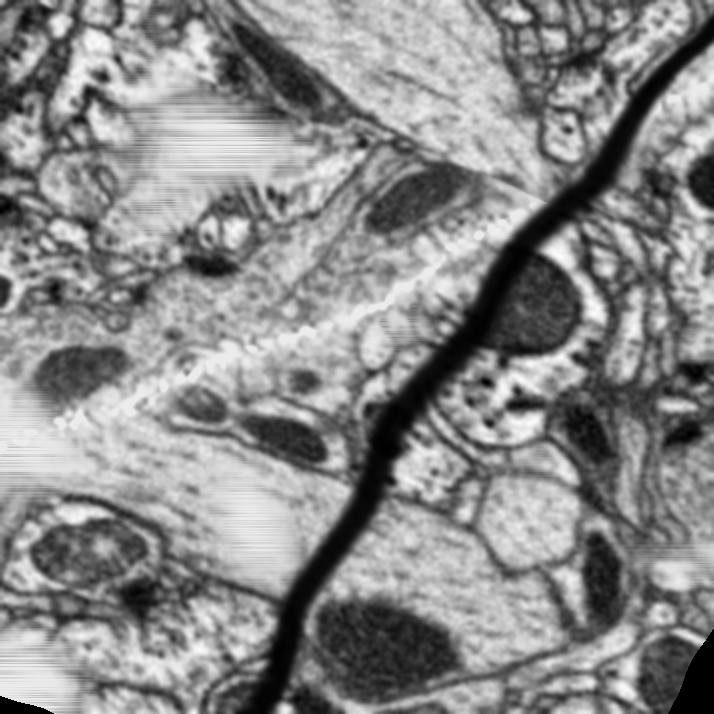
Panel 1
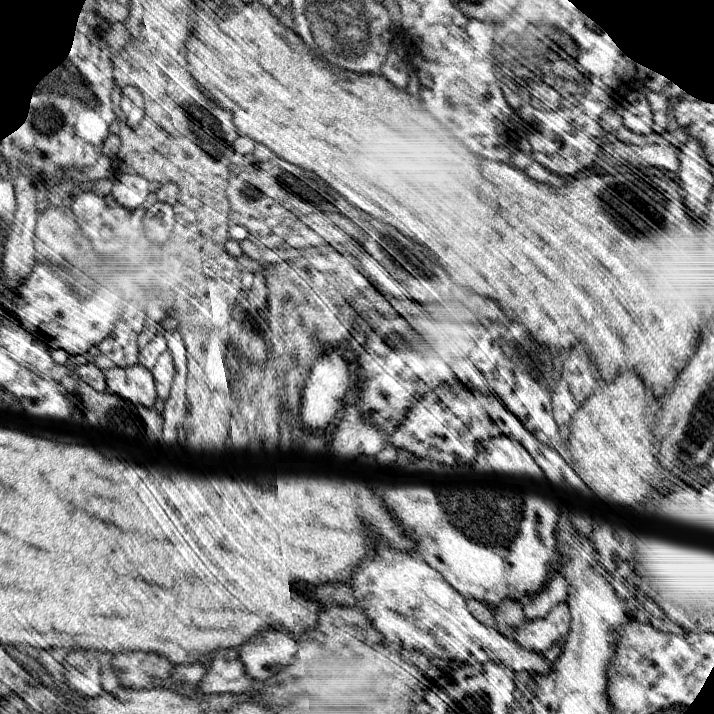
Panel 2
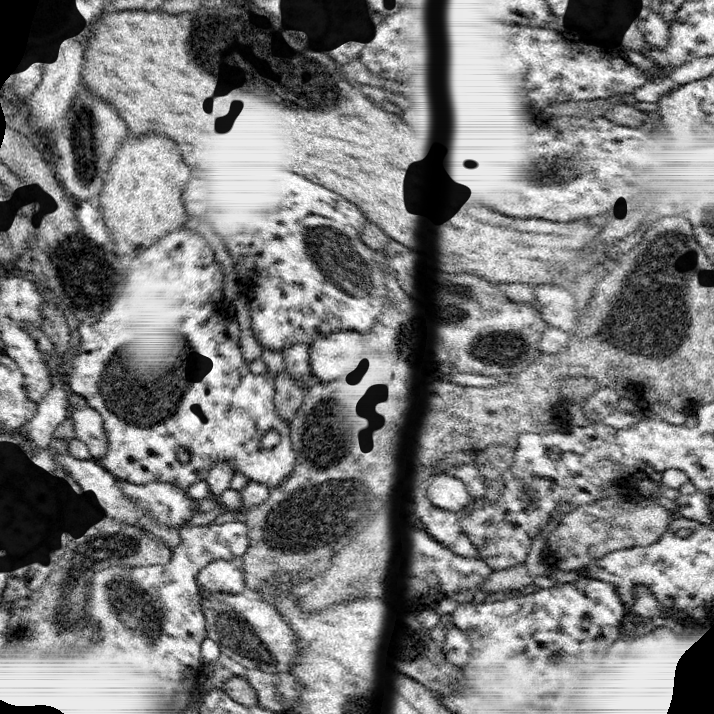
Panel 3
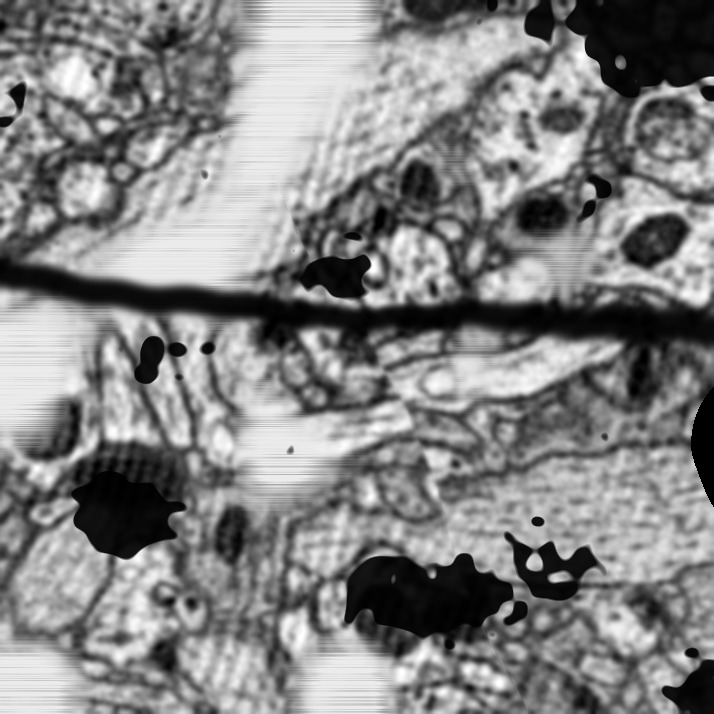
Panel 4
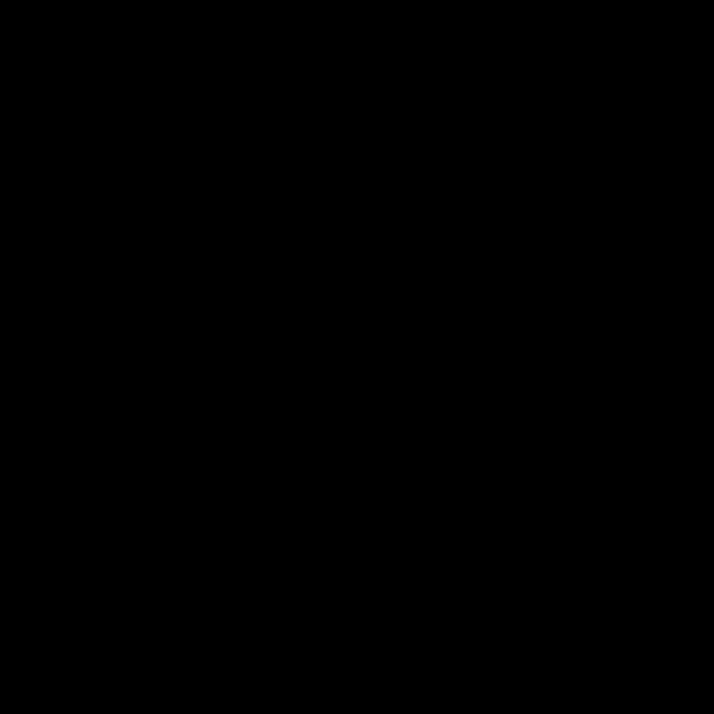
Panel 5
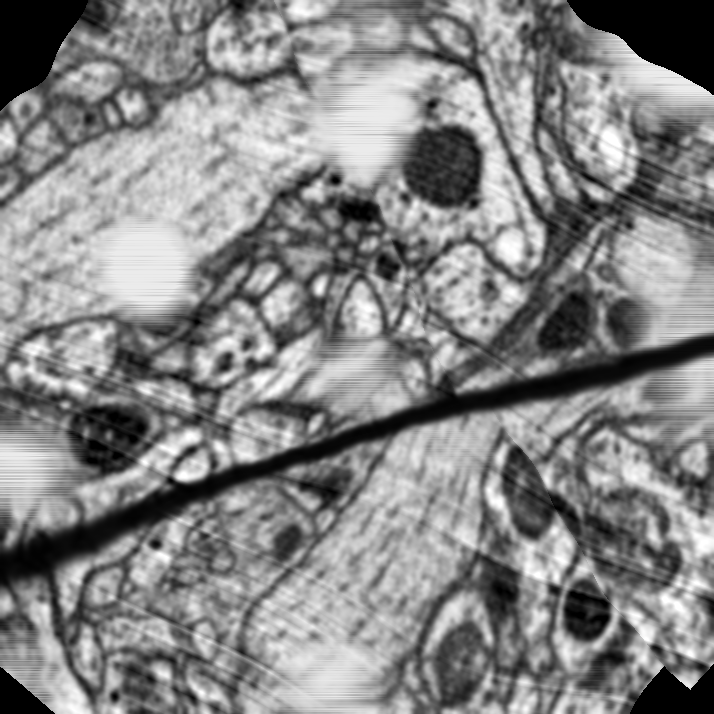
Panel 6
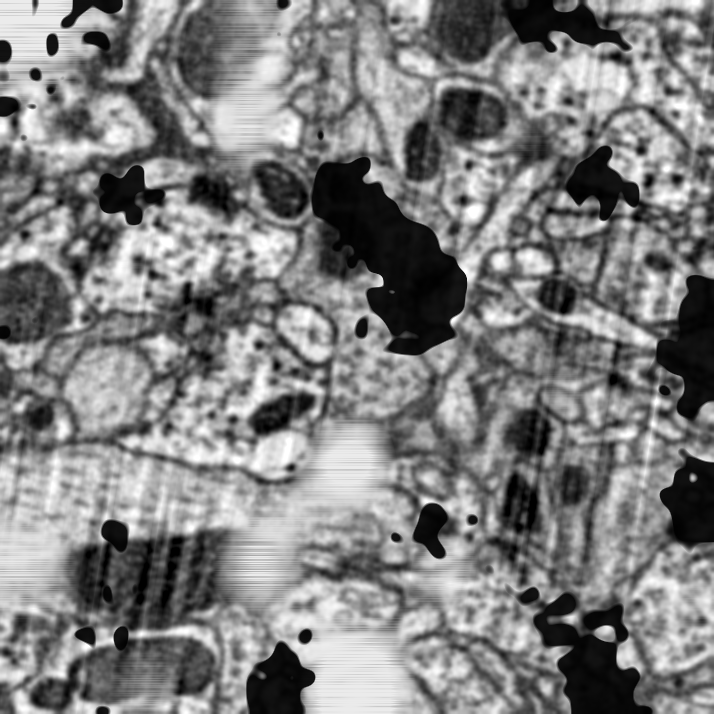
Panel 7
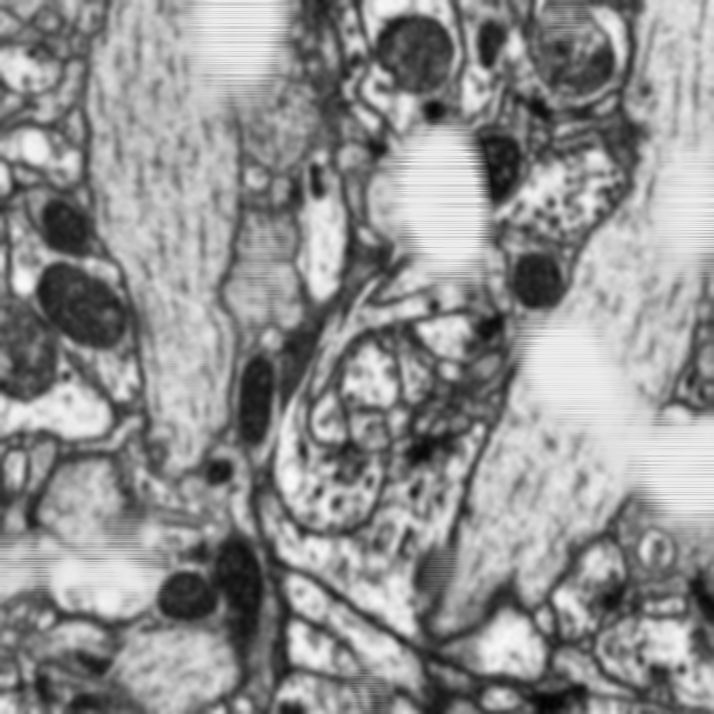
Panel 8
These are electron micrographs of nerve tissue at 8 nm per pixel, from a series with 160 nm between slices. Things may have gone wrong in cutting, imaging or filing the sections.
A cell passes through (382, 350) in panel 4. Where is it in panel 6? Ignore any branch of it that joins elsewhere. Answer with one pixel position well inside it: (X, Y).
(478, 301)

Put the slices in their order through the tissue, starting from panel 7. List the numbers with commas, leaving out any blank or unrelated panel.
7, 3, 1, 2, 6, 8, 4

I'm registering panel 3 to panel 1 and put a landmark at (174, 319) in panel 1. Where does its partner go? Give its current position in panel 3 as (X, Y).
(520, 399)

